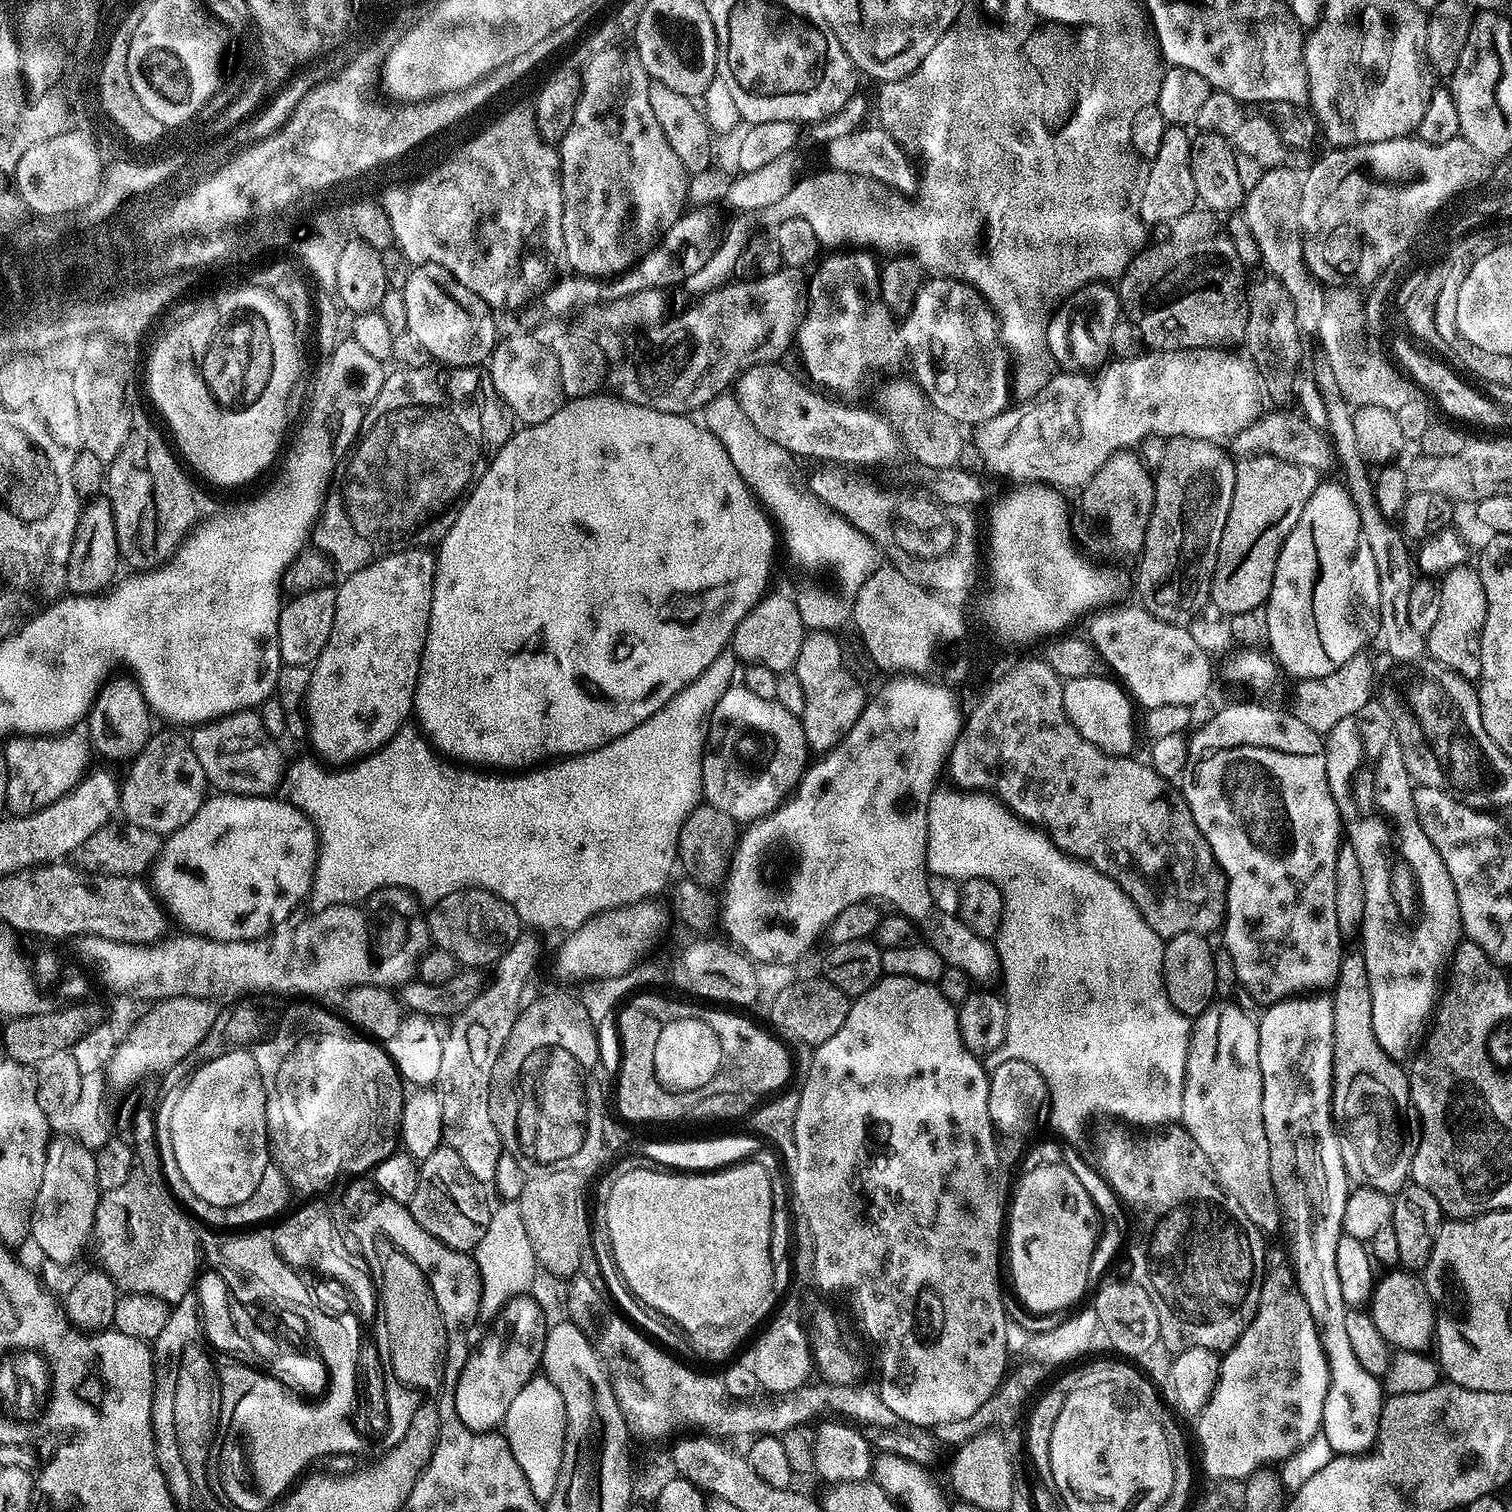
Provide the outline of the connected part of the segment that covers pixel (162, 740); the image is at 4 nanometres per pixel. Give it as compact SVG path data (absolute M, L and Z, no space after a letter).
M159 732L148 737L146 746L127 765L128 777L120 784L119 811L122 816L124 812L127 823L159 834L171 834L186 826L203 806L206 781L189 741L172 732Z

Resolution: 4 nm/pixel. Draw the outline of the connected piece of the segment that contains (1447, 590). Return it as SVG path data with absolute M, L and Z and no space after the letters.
M1463 563L1443 573L1441 580L1444 581L1438 584L1436 598L1437 621L1428 631L1426 652L1441 664L1441 669L1465 678L1476 678L1480 674L1477 648L1480 627L1484 625L1486 614L1486 596L1479 571L1475 567L1468 567L1467 563Z

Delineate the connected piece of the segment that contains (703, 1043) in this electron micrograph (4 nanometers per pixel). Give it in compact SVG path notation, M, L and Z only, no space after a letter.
M678 1018L664 1022L655 1043L654 1073L662 1086L670 1091L694 1091L704 1086L720 1070L723 1062L718 1034L698 1018Z

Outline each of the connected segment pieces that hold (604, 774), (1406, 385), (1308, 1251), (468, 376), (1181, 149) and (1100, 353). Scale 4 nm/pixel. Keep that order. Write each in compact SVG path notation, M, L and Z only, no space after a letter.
M725 650L710 662L708 669L697 680L687 684L670 702L662 706L646 722L634 726L625 736L619 736L598 750L583 752L577 756L557 759L547 766L536 766L531 770L520 770L515 774L497 774L492 770L473 770L441 757L431 743L422 735L419 727L405 726L396 732L389 744L372 755L347 766L325 766L319 759L296 760L287 765L286 788L291 803L295 804L316 828L318 847L316 850L316 872L312 875L310 906L312 912L321 912L339 904L359 904L380 888L407 888L421 905L437 904L446 894L459 888L485 888L502 898L518 914L525 925L533 929L564 928L571 930L582 926L591 916L605 912L607 908L621 908L623 904L636 904L651 897L652 891L667 878L678 864L676 842L680 827L689 813L702 800L700 787L700 758L706 743L706 721L716 699L733 687L732 675L738 661L731 651Z
M1339 286L1333 287L1325 298L1325 314L1322 317L1318 339L1324 347L1324 352L1328 355L1326 367L1329 368L1334 378L1337 379L1338 388L1344 400L1351 402L1353 405L1365 408L1372 406L1374 408L1382 408L1385 412L1397 412L1402 406L1406 406L1406 402L1417 399L1418 389L1411 380L1405 378L1389 361L1383 360L1380 356L1375 356L1368 349L1368 344L1364 341L1364 322L1365 320L1365 301L1360 301L1361 294L1355 287Z
M1283 1188L1280 1198L1292 1223L1290 1267L1296 1277L1296 1287L1300 1289L1302 1298L1306 1298L1306 1306L1310 1306L1310 1318L1314 1318L1316 1323L1330 1370L1330 1386L1322 1406L1320 1427L1333 1453L1342 1456L1364 1454L1375 1445L1386 1393L1381 1381L1360 1365L1358 1354L1354 1354L1354 1346L1350 1342L1350 1334L1346 1334L1346 1314L1350 1308L1342 1298L1342 1285L1338 1283L1336 1269L1336 1250L1344 1232L1344 1216L1324 1218L1320 1230L1314 1232L1310 1216L1296 1208L1298 1192L1300 1188Z
M476 366L395 371L385 375L378 398L368 407L364 427L333 476L320 519L312 529L310 540L313 545L316 543L315 551L327 557L340 574L362 570L391 552L435 545L442 536L441 529L436 529L436 519L479 480L514 431L510 413L491 387L487 371Z
M1169 126L1162 134L1162 146L1158 146L1158 154L1150 161L1143 177L1141 190L1140 218L1144 224L1171 225L1193 211L1192 203L1197 203L1198 197L1194 190L1194 180L1190 174L1189 133L1183 127Z
M1106 282L1091 283L1075 292L1073 296L1055 312L1047 328L1047 346L1051 359L1055 359L1059 367L1069 367L1070 360L1100 360L1112 348L1115 331L1122 314L1120 298L1117 289Z

